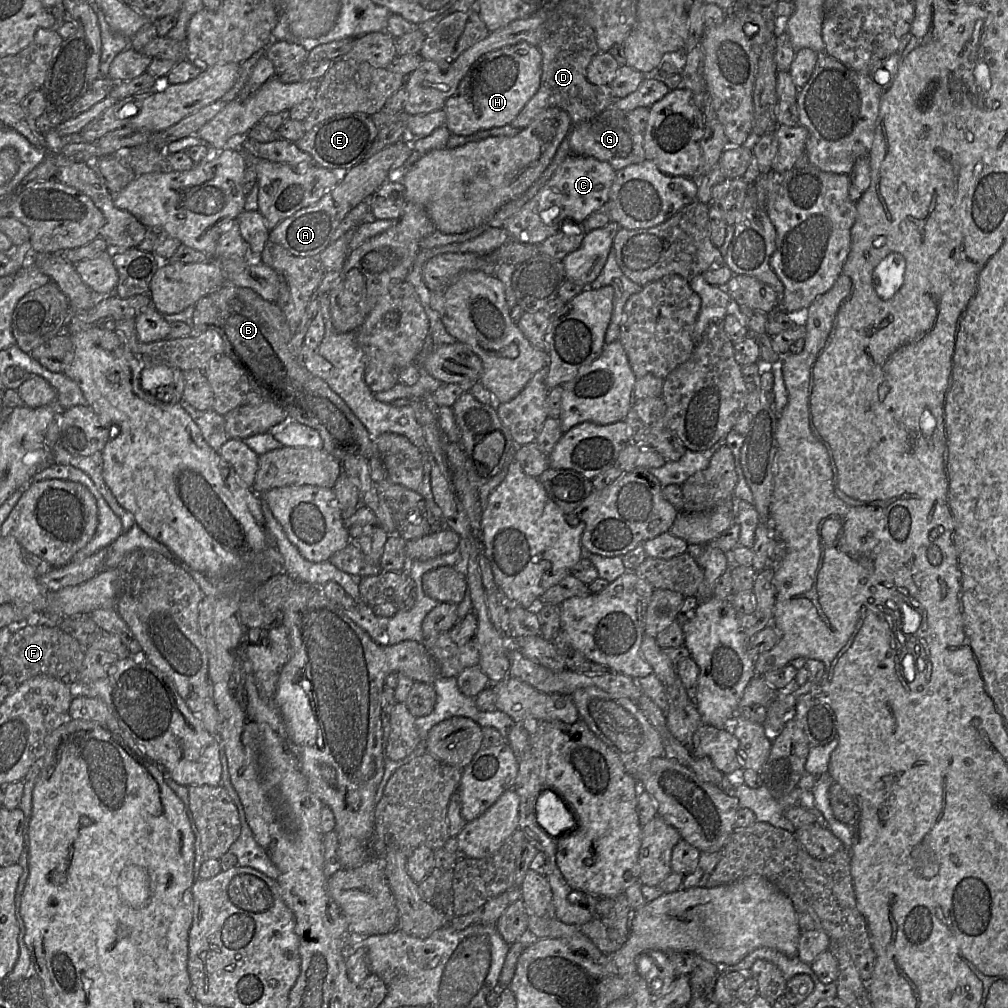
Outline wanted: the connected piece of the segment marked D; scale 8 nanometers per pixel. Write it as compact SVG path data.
M549 11L544 23L544 39L538 49L542 54L540 87L510 125L521 130L542 111L553 107L566 111L574 125L588 121L613 106L615 98L610 86L594 85L586 78L591 59L600 52L595 32L586 22L562 11Z

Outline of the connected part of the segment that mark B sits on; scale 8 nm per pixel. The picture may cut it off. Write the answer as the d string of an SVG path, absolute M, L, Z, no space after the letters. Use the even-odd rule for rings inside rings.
M225 284L218 290L201 298L194 306L192 333L216 331L223 339L224 353L246 373L250 391L267 397L282 407L289 420L295 420L316 430L323 441L323 450L342 461L346 457L361 455L370 459L376 454L374 439L366 427L354 415L346 403L332 391L325 380L311 374L302 360L294 354L291 346L292 330L282 310L275 302L263 299L254 290L233 284Z

